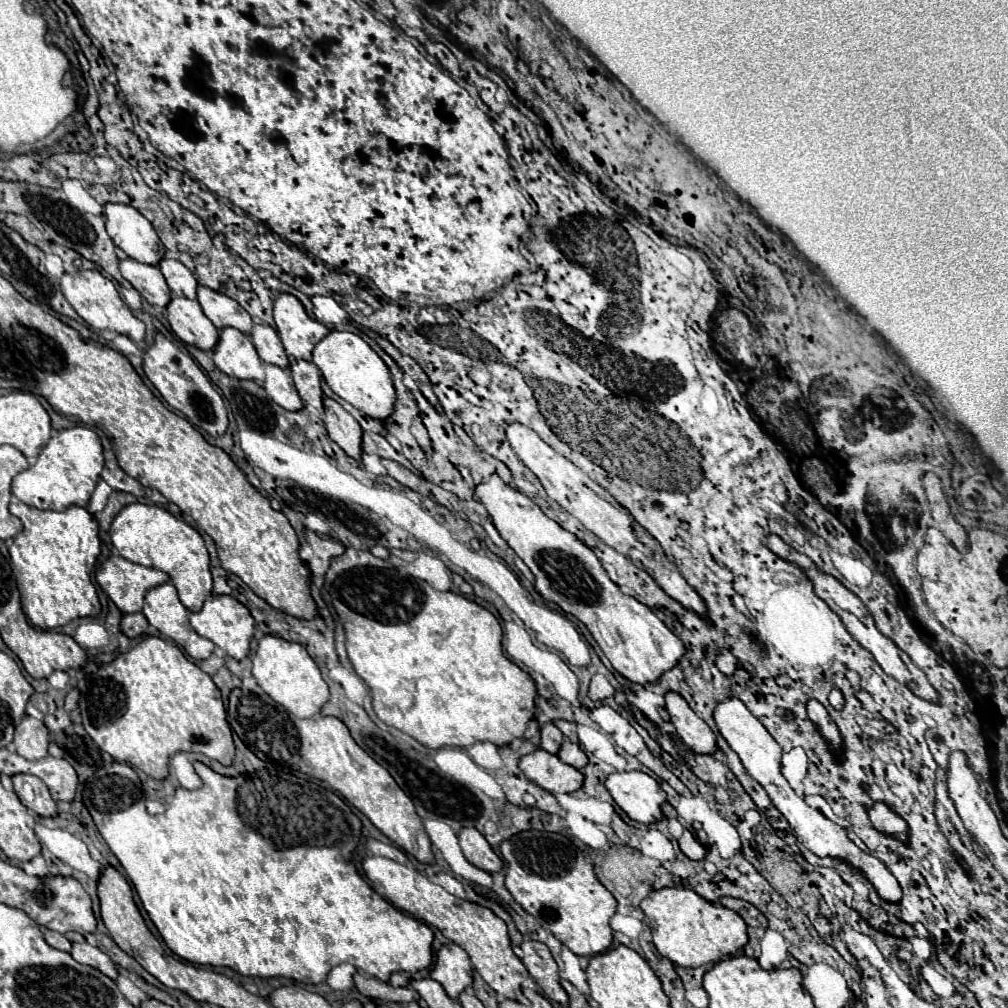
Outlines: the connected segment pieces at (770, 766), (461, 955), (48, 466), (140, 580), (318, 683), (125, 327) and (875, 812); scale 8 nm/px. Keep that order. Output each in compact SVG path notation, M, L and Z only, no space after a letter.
M732 697L724 703L720 703L714 711L714 719L718 725L718 731L722 733L722 737L728 741L728 745L738 753L740 761L744 763L746 771L766 789L768 797L772 799L774 807L788 819L796 839L814 855L818 857L838 857L842 861L846 861L852 869L860 871L876 889L876 893L880 895L880 899L888 901L888 903L898 903L902 899L902 889L896 881L896 877L872 855L866 855L862 849L858 849L848 837L846 837L846 829L842 829L840 825L832 823L830 819L826 819L818 809L812 809L806 805L806 801L802 797L798 797L794 793L794 789L788 785L788 781L784 779L782 771L780 771L780 757L782 757L782 749L780 745L776 745L774 737L766 731L766 727L746 709L746 705Z
M456 943L442 945L436 953L430 977L444 987L448 997L458 999L458 995L472 985L472 965L468 953Z
M72 427L62 431L52 431L48 445L36 457L36 461L12 479L12 495L22 503L36 509L64 511L70 505L86 507L90 495L100 479L104 465L102 445L98 435L88 427Z
M110 557L96 569L98 585L108 593L122 613L138 613L148 589L168 583L168 575L144 565L130 563L122 557Z
M264 635L258 643L256 655L252 657L252 675L256 677L258 685L276 703L280 703L284 709L294 713L296 719L317 719L322 716L320 709L328 701L330 691L320 675L318 665L312 661L312 657L306 653L302 645L284 641L280 637Z
M72 271L60 277L60 285L62 285L62 293L68 299L68 303L90 327L122 333L130 337L132 341L144 339L144 323L132 315L130 307L120 299L118 291L114 289L114 283L108 277L100 275L98 271Z
M878 801L876 805L872 805L868 809L868 817L870 817L870 823L876 831L880 831L888 837L902 835L908 841L908 823L898 813L894 813L886 803Z

